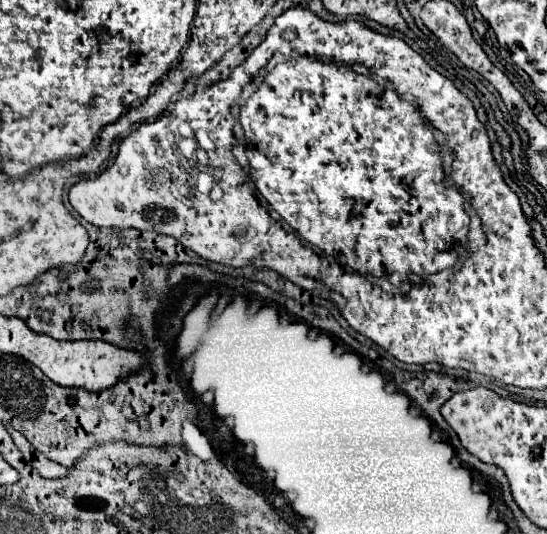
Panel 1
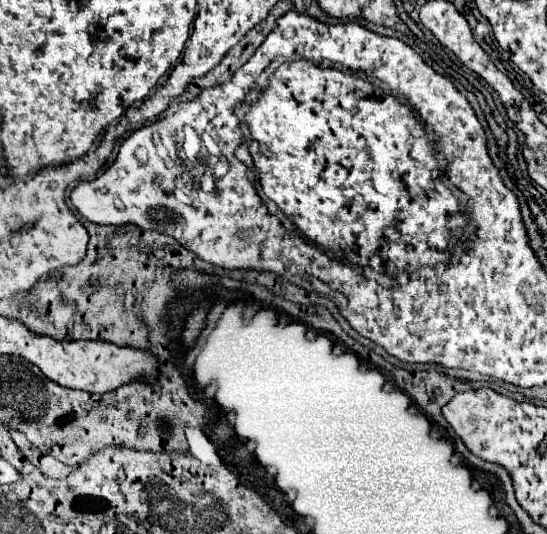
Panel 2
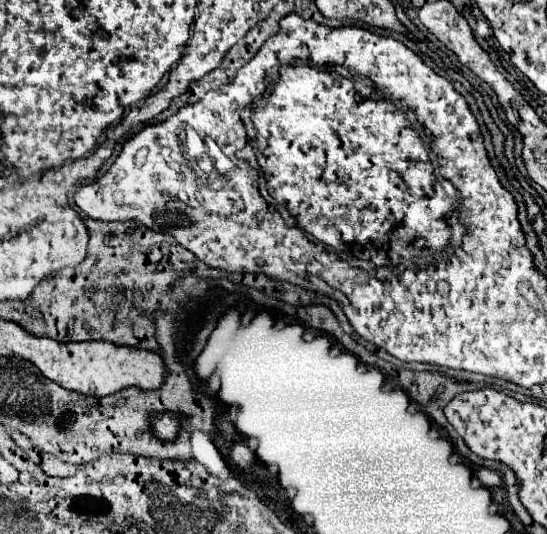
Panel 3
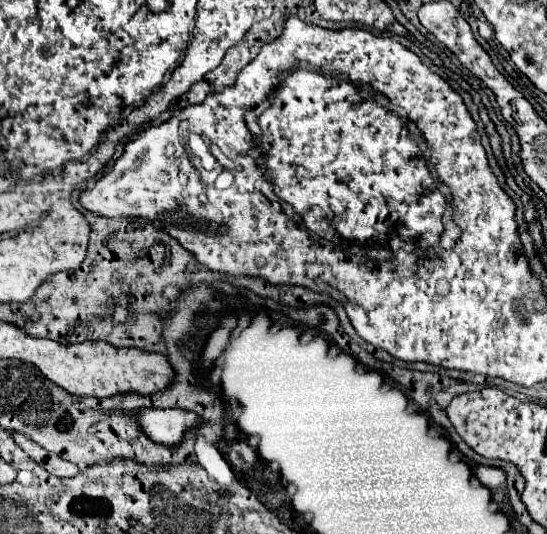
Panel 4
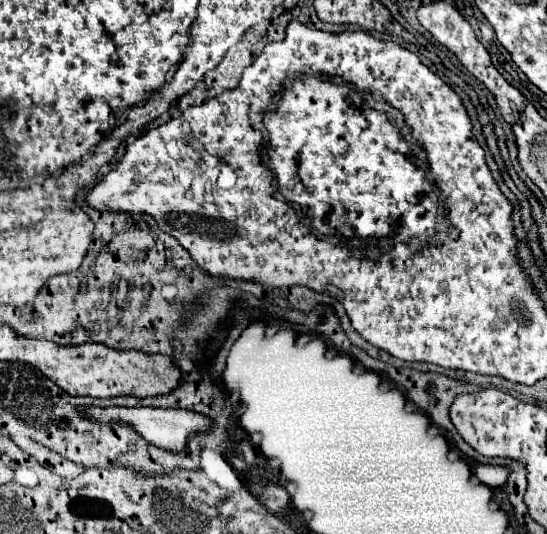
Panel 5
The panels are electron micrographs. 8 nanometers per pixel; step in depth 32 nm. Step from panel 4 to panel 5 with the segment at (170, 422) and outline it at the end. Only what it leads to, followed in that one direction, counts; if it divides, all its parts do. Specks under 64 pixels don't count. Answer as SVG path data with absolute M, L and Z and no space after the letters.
M86 408L86 414L94 420L100 420L100 422L112 422L114 420L114 422L130 424L150 444L154 444L158 448L172 450L172 452L184 450L190 434L204 432L212 426L212 420L208 420L206 416L200 416L200 414L190 412L190 410L180 410L180 408L176 408L176 410L162 410L162 408Z

